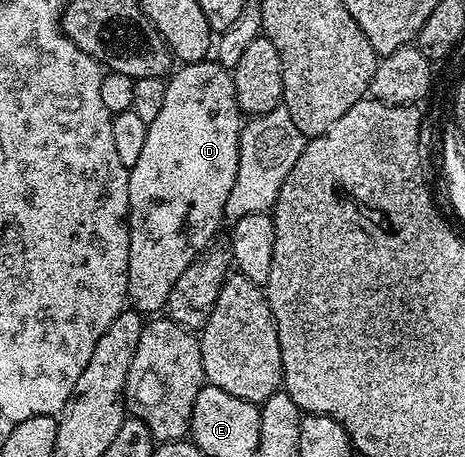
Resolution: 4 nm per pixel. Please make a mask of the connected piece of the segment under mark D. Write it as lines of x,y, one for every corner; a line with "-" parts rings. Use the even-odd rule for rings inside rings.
214,59
191,61
178,68
169,74
164,103
156,119
152,119
152,123
146,127
140,159
136,159
130,168
128,179
130,238
126,296
129,304
143,315
154,315
165,310
166,300
176,279
180,279
187,267
206,252
213,242
210,240
214,232
224,225
228,195
236,183
238,135
242,132
244,117
238,108
231,70

